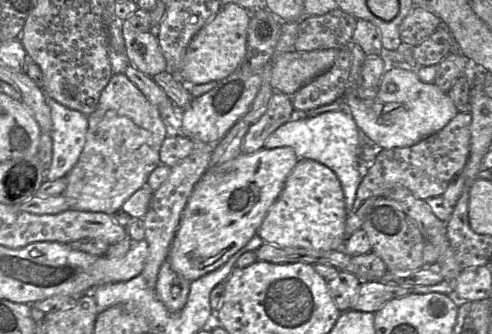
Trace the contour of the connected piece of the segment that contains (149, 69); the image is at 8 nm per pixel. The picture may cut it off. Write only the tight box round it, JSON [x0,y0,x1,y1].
[121,20,166,77]

